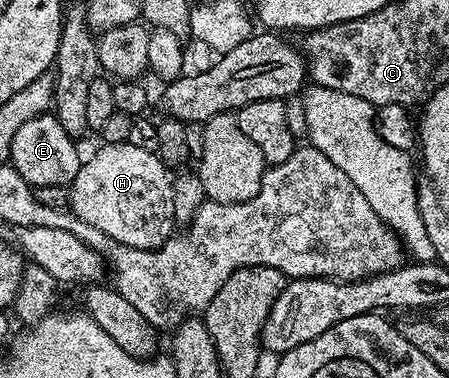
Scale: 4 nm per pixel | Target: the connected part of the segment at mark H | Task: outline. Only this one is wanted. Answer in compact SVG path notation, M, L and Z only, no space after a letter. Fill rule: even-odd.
M127 143L123 145L105 144L92 158L85 160L68 189L70 211L90 227L102 231L120 245L135 249L159 249L174 233L172 212L172 180L169 170L156 153L144 151Z

